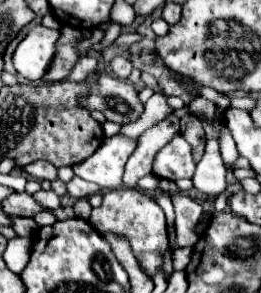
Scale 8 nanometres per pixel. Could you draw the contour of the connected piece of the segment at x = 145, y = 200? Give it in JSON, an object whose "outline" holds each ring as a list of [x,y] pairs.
{"outline":[[[110,189],[102,195],[102,205],[98,209],[92,209],[92,215],[88,219],[100,233],[122,233],[130,239],[132,251],[140,265],[148,271],[148,277],[156,273],[156,269],[162,267],[162,255],[168,249],[168,235],[166,235],[166,217],[164,211],[156,205],[154,199],[150,199],[140,189]]]}

